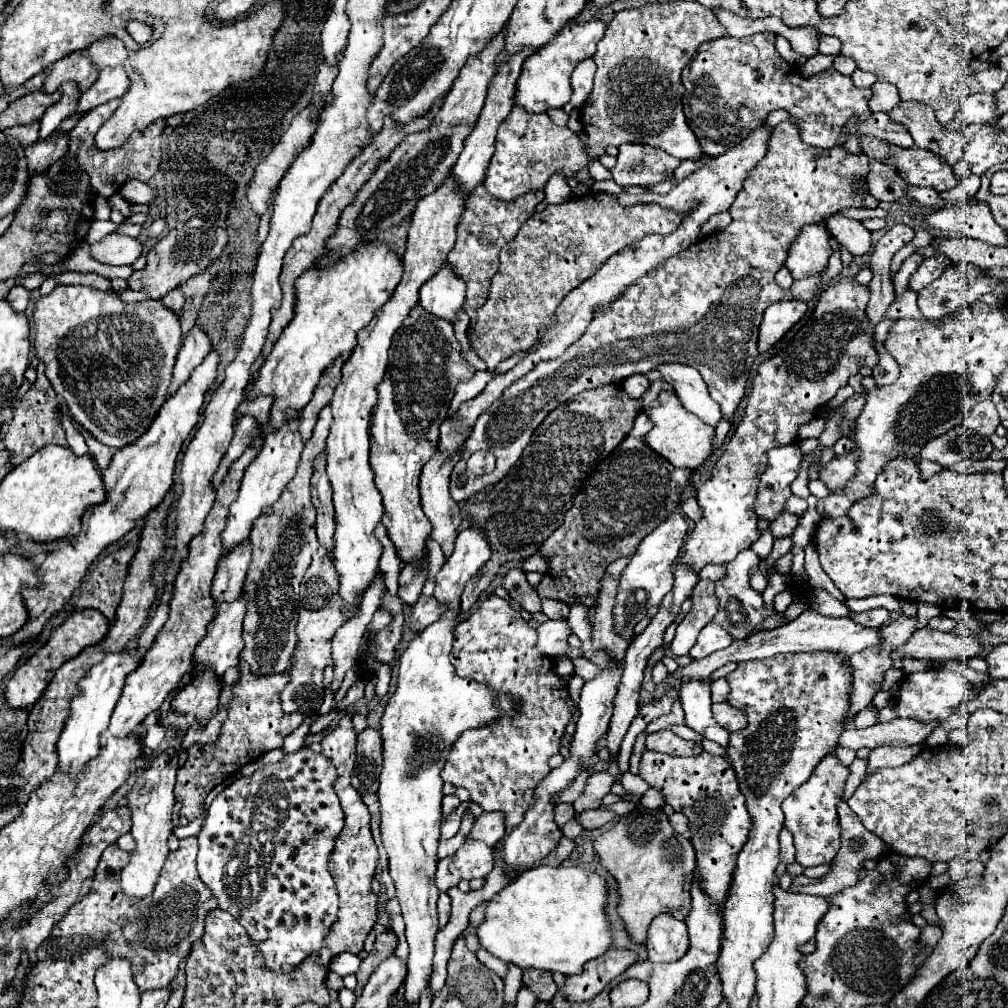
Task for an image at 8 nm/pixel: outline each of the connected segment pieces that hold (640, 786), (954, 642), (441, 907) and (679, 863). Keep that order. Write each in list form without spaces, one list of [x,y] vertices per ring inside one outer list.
[[[630,771],[624,774],[620,783],[624,787],[627,793],[644,795],[644,793],[650,788],[648,783],[644,781],[639,775],[634,775]]]
[[[920,628],[912,634],[912,638],[898,646],[896,652],[906,658],[918,660],[954,660],[954,658],[972,658],[978,656],[982,646],[972,638],[964,638],[958,634],[944,634],[930,628]]]
[[[439,893],[438,897],[438,921],[439,928],[443,928],[448,923],[448,916],[451,911],[451,899],[447,893]]]
[[[638,808],[620,818],[610,830],[594,842],[602,866],[618,880],[622,902],[618,914],[626,922],[626,930],[634,942],[646,940],[646,930],[656,914],[672,912],[676,918],[686,918],[690,912],[690,878],[696,870],[696,852],[690,840],[678,836],[668,816],[662,810]]]

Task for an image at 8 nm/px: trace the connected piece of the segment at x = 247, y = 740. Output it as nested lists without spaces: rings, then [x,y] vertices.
[[[240,660],[240,678],[238,684],[232,684],[232,698],[226,706],[228,718],[222,724],[218,740],[214,744],[200,744],[200,746],[192,744],[188,748],[186,764],[178,770],[174,796],[182,804],[180,816],[196,818],[198,814],[202,814],[204,798],[214,786],[222,784],[226,778],[236,774],[242,766],[260,758],[268,750],[280,748],[282,740],[302,724],[304,720],[302,714],[284,714],[280,708],[278,694],[284,684],[286,678],[282,678],[282,674],[272,674],[270,678],[252,680],[250,666],[246,666],[246,660]]]

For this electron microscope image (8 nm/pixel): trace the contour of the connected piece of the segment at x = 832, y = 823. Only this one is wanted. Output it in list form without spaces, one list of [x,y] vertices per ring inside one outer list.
[[[828,754],[814,770],[814,774],[804,782],[794,794],[790,794],[782,802],[782,810],[786,816],[786,828],[794,836],[796,846],[796,862],[804,868],[826,864],[834,858],[838,852],[838,838],[840,838],[840,826],[838,826],[838,814],[836,804],[844,794],[846,780],[850,776],[850,768],[842,766],[838,756]]]

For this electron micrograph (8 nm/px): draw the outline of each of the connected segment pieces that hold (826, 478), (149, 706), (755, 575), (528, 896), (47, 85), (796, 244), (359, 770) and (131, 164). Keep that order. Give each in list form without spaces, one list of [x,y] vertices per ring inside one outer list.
[[[852,449],[848,454],[840,458],[832,458],[822,470],[820,470],[820,480],[830,488],[830,492],[841,490],[848,480],[856,472],[856,460],[858,454]]]
[[[258,438],[258,442],[254,442],[254,446],[250,446],[250,450],[246,450],[246,454],[242,454],[242,458],[238,458],[238,462],[234,462],[234,466],[230,466],[226,478],[222,480],[222,486],[216,490],[216,502],[204,520],[202,532],[190,540],[188,558],[182,564],[182,570],[178,572],[178,578],[174,582],[170,618],[164,624],[164,628],[158,632],[158,636],[154,640],[154,650],[150,650],[150,654],[146,654],[142,666],[134,674],[130,674],[130,678],[126,678],[126,686],[122,690],[120,700],[116,702],[110,724],[100,734],[102,746],[106,746],[108,738],[128,738],[134,732],[134,728],[138,724],[142,724],[142,720],[150,712],[154,712],[162,706],[166,696],[176,688],[180,678],[188,672],[190,654],[194,652],[194,646],[202,640],[202,634],[206,634],[206,626],[208,626],[210,618],[214,618],[214,610],[216,610],[214,602],[210,602],[210,586],[212,586],[212,578],[216,572],[218,554],[222,552],[222,546],[218,546],[218,538],[220,538],[222,526],[226,526],[228,508],[238,498],[242,474],[244,474],[246,466],[258,454],[260,446],[262,446],[262,438]]]
[[[759,565],[755,566],[750,573],[750,585],[759,593],[762,593],[768,585],[765,577],[760,571]]]
[[[536,866],[534,870],[526,870],[526,874],[522,874],[522,878],[516,878],[516,882],[510,882],[510,886],[504,886],[488,902],[486,922],[482,922],[482,926],[478,928],[478,938],[490,954],[498,956],[504,962],[514,962],[520,968],[540,968],[540,970],[548,970],[548,972],[562,972],[564,976],[582,974],[584,962],[602,956],[612,944],[612,926],[610,926],[610,920],[608,920],[608,914],[606,914],[606,906],[608,906],[608,884],[606,884],[606,878],[602,878],[600,874],[586,870],[586,868],[580,868],[580,866],[572,866],[572,868],[566,868],[566,866]]]
[[[86,50],[68,54],[66,58],[58,60],[52,66],[52,70],[48,72],[48,78],[42,86],[42,92],[52,94],[68,80],[78,82],[80,92],[86,92],[94,84],[94,78],[98,78],[98,72],[100,70],[94,70],[94,66],[90,66],[90,62],[86,62]]]
[[[806,224],[790,244],[786,268],[792,278],[806,278],[826,268],[832,254],[830,232],[824,224]]]
[[[364,728],[356,744],[356,770],[352,786],[362,794],[376,794],[382,770],[382,738],[374,728]]]
[[[118,98],[86,112],[78,124],[70,130],[68,134],[68,152],[66,152],[66,162],[74,160],[78,170],[86,172],[90,178],[90,186],[94,190],[96,196],[108,198],[116,192],[120,192],[120,188],[124,186],[124,182],[128,178],[136,178],[140,182],[148,182],[156,172],[158,172],[158,162],[160,162],[160,132],[164,130],[164,122],[158,120],[156,124],[152,124],[152,130],[136,130],[130,134],[130,138],[126,140],[126,144],[122,144],[120,148],[114,150],[98,150],[94,146],[94,134],[98,132],[98,128],[106,122],[106,118],[110,118],[110,114],[114,112],[114,108],[118,108]]]

